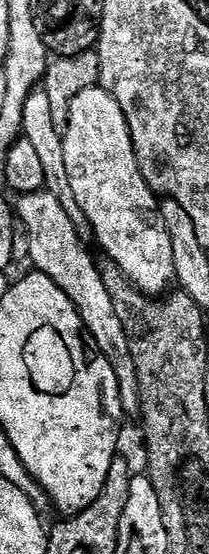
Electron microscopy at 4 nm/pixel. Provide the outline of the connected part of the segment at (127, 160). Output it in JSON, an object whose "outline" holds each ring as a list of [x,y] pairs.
{"outline":[[[96,86],[89,90],[81,90],[81,94],[77,94],[77,98],[73,98],[73,106],[69,106],[67,131],[63,133],[65,166],[69,170],[69,182],[73,185],[73,198],[77,198],[77,206],[81,206],[85,218],[89,218],[91,228],[95,231],[94,243],[96,245],[100,244],[103,247],[104,253],[102,255],[106,259],[112,260],[127,275],[129,282],[134,284],[136,288],[140,288],[147,296],[159,298],[172,287],[175,278],[175,271],[173,270],[173,246],[169,242],[169,230],[165,230],[165,222],[159,213],[160,201],[157,199],[157,193],[145,182],[145,178],[137,166],[137,154],[133,150],[133,138],[129,134],[129,122],[125,122],[125,114],[121,114],[118,110],[117,98],[113,98],[113,94],[109,94],[102,86]]]}

